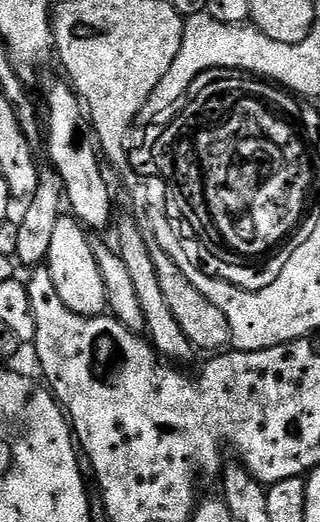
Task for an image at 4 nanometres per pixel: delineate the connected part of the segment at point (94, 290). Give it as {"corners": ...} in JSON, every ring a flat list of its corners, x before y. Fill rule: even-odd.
{"corners":[[61,215,58,226,54,226,54,239,50,242,46,267,50,270,54,290,58,290,58,298,62,298,64,305,74,310,74,314,102,316,108,312,106,286,102,282,102,273,98,270,94,250,90,250,88,238,89,233,75,216]]}

